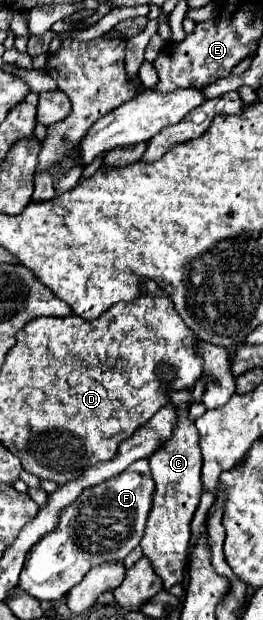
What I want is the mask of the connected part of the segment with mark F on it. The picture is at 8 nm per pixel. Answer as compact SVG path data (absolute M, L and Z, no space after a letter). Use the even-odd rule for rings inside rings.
M138 459L120 475L84 489L74 503L62 509L56 529L30 549L16 589L38 601L56 601L78 585L92 567L122 563L144 537L146 521L152 511L152 495L154 479L148 459Z

